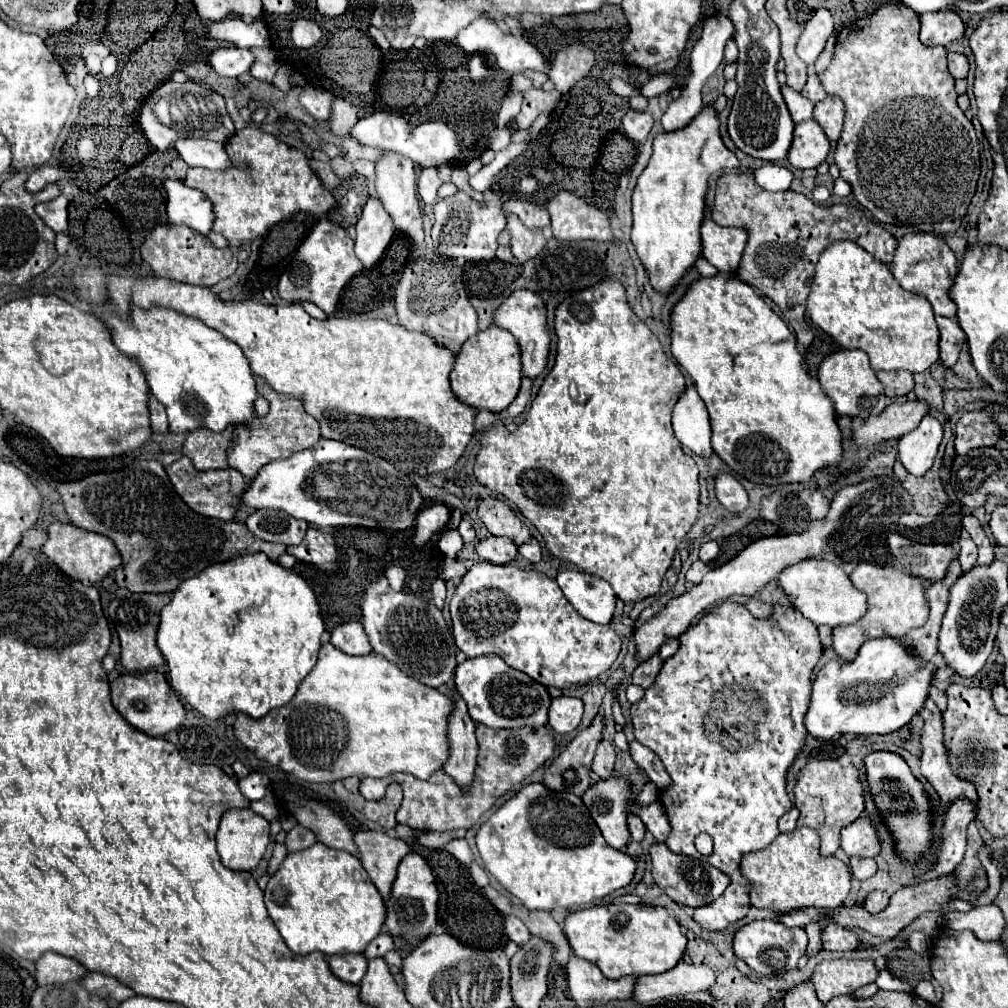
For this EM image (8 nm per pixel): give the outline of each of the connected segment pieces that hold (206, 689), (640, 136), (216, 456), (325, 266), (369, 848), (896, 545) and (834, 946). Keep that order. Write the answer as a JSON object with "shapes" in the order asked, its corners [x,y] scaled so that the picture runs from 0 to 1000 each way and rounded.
{"shapes":[[[[254,549],[208,561],[198,570],[185,574],[161,604],[157,642],[165,652],[171,684],[202,711],[222,713],[230,707],[244,707],[250,713],[260,713],[268,703],[280,701],[292,691],[298,676],[313,658],[321,626],[308,580],[292,566],[270,559],[262,549]]],[[[623,108],[623,112],[617,116],[617,130],[623,138],[627,138],[629,142],[637,144],[645,132],[649,124],[649,118],[645,112],[641,110],[629,110],[629,108]]],[[[198,424],[187,430],[181,447],[196,467],[224,465],[224,445],[228,441],[230,430],[232,424],[224,424],[220,430],[210,430],[204,424]]],[[[317,217],[308,225],[286,267],[278,273],[276,293],[288,301],[308,299],[327,313],[333,307],[341,283],[359,267],[361,263],[351,253],[351,239],[345,237],[345,229],[327,217]]],[[[355,824],[351,826],[351,836],[361,864],[367,868],[381,894],[385,894],[393,872],[393,860],[397,852],[407,846],[407,840],[399,832],[379,824]]],[[[891,529],[881,531],[885,551],[911,574],[933,576],[937,574],[942,559],[950,553],[950,547],[942,541],[915,541],[907,539]]],[[[823,916],[817,922],[817,941],[821,943],[847,943],[853,939],[853,930],[839,920]]]]}

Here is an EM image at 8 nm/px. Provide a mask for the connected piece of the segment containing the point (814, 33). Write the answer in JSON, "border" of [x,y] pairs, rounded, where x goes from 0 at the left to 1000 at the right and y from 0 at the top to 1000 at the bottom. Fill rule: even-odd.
{"border":[[[813,7],[806,19],[800,23],[790,53],[794,55],[796,61],[800,61],[802,64],[808,64],[808,61],[813,57],[813,53],[819,47],[819,41],[829,33],[827,21],[825,21],[825,13],[817,7]]]}

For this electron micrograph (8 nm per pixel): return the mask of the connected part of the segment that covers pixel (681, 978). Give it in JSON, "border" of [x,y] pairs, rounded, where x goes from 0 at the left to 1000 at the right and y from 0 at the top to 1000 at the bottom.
{"border":[[[675,953],[669,961],[655,967],[639,967],[631,975],[629,991],[635,995],[651,992],[670,992],[679,985],[702,983],[710,975],[710,967],[700,957],[683,957]]]}

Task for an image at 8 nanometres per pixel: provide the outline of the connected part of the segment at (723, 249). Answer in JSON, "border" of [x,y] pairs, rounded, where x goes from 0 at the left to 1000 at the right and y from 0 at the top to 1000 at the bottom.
{"border":[[[700,207],[696,221],[696,253],[716,271],[732,265],[742,233],[739,227],[718,227],[708,221],[704,207]]]}

